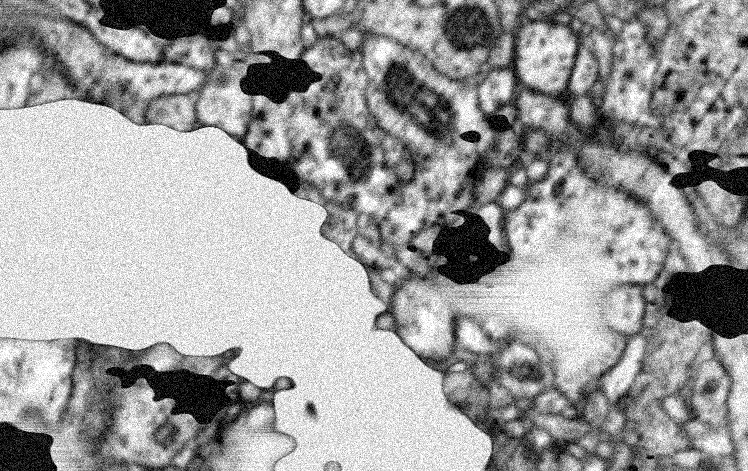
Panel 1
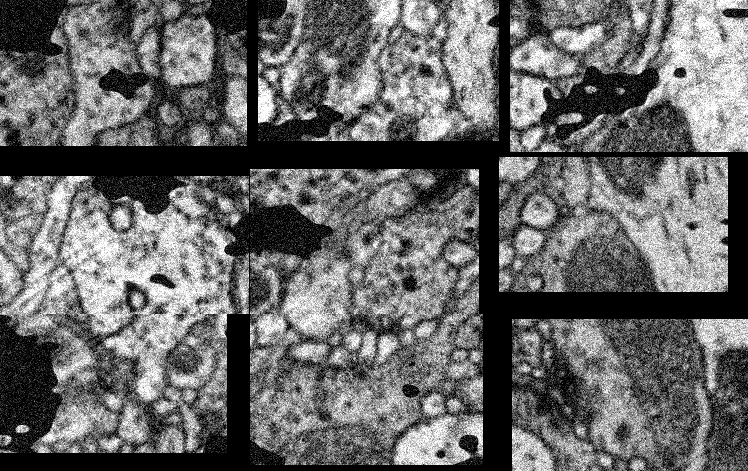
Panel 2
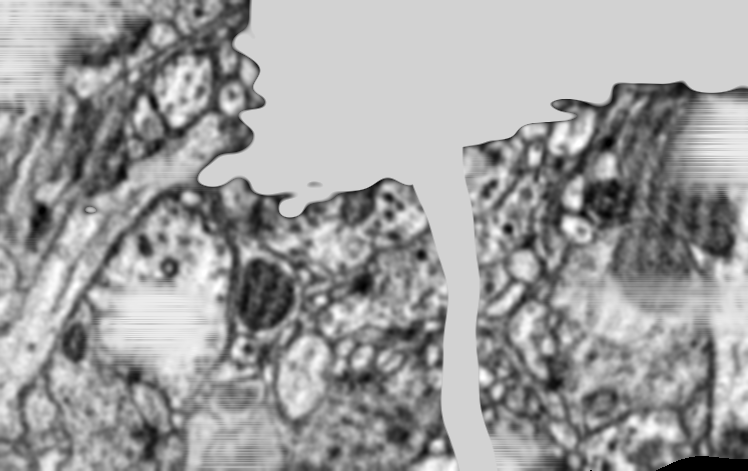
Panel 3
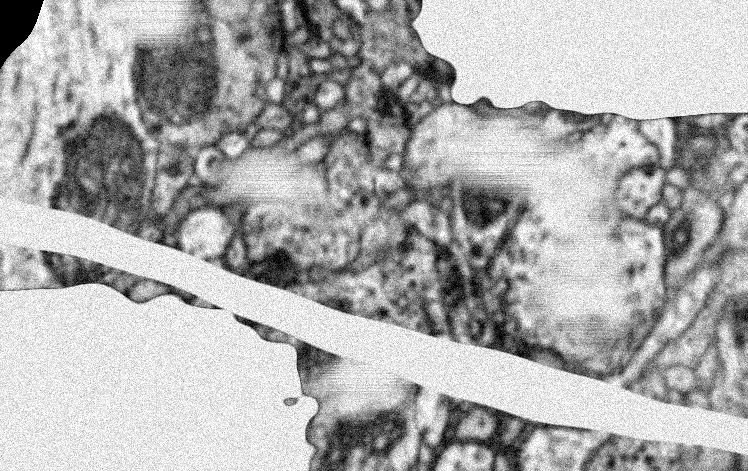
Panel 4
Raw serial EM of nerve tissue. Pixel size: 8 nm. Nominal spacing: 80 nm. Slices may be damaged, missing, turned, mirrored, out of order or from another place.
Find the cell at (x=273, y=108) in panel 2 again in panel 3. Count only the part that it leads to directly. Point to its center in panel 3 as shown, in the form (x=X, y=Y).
(x=233, y=100)

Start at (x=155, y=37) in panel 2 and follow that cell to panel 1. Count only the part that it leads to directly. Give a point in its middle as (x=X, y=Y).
(x=582, y=76)

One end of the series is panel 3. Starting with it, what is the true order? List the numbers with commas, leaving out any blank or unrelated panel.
3, 1, 4, 2

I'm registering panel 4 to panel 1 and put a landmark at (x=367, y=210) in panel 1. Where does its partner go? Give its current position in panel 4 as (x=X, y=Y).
(x=366, y=267)

